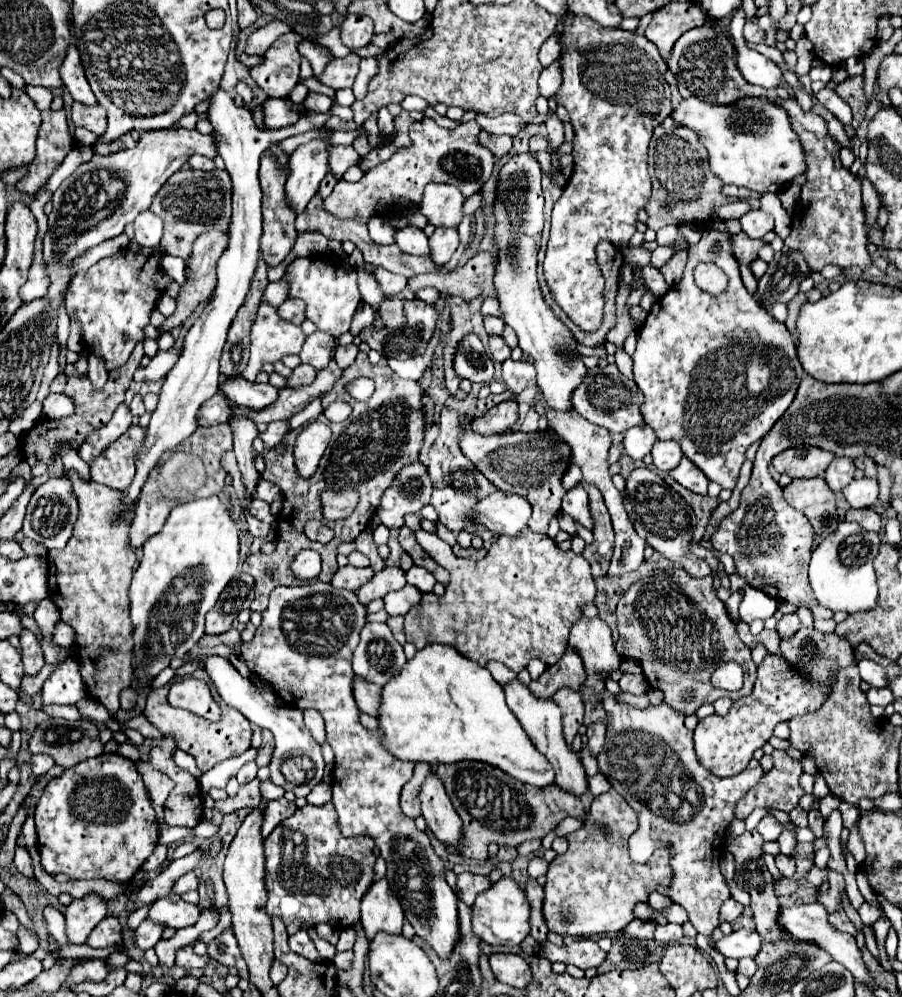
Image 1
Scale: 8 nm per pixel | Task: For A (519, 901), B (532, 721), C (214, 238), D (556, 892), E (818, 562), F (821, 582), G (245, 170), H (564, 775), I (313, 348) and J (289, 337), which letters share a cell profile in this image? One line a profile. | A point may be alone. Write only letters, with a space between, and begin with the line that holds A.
A
B H
C
D
E F
G
I
J

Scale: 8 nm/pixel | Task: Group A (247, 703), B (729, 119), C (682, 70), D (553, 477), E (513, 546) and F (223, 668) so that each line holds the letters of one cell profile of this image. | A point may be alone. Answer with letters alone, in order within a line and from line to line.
A F
B
C
D
E

